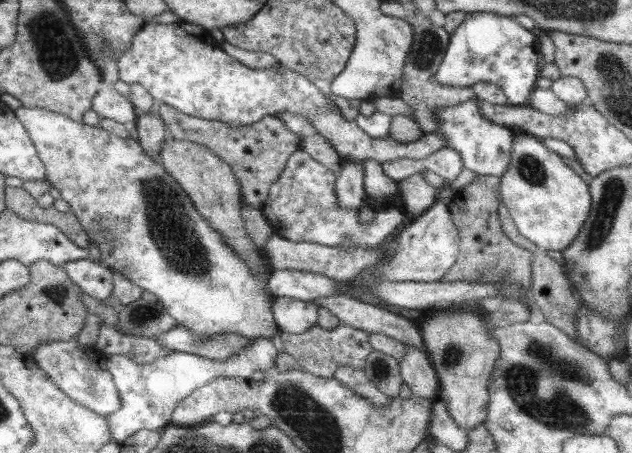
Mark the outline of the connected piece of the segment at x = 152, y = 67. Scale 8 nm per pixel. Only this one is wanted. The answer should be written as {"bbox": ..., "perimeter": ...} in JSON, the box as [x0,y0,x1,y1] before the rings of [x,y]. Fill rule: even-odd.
{"bbox":[118,21,446,163],"perimeter":[[[147,21],[143,27],[133,36],[131,45],[123,56],[118,59],[118,72],[121,81],[128,85],[138,83],[142,85],[155,100],[162,101],[171,107],[193,117],[201,119],[213,119],[229,125],[249,125],[259,121],[264,115],[277,112],[289,112],[306,117],[313,127],[323,136],[337,151],[337,156],[343,159],[372,159],[383,163],[408,157],[409,159],[423,159],[431,153],[435,153],[446,145],[442,133],[423,134],[412,142],[400,142],[391,137],[385,139],[373,139],[369,137],[357,125],[355,120],[347,121],[340,113],[337,103],[332,101],[332,96],[325,97],[320,89],[304,75],[285,67],[270,67],[270,69],[251,69],[235,58],[229,56],[220,48],[220,43],[209,31],[183,21],[168,24],[160,24],[157,21]]]}

